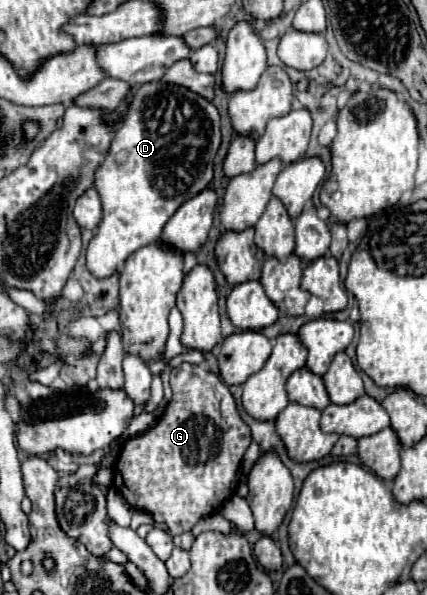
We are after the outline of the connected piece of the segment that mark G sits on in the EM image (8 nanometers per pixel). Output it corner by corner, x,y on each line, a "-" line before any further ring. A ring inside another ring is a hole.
183,362
171,370
169,384
173,396
165,414
155,426
129,438
121,448
121,456
117,458
113,470
113,486
123,494
131,508
149,512
157,524
165,524
175,536
191,530
203,516
217,512
223,502
235,494
237,472
251,442
251,430
237,414
237,406
227,384
217,374
207,370
207,366

